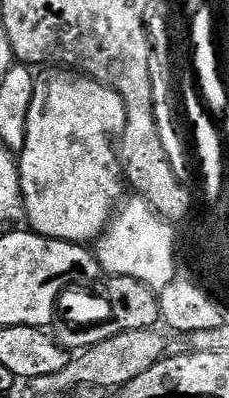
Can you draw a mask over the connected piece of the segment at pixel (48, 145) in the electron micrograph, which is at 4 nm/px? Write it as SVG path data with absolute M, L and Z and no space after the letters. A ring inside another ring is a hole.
M79 71L42 72L45 73L42 76L40 73L33 81L25 144L19 149L17 169L21 179L21 197L25 203L24 219L29 220L28 227L40 236L52 240L69 240L73 244L93 242L108 228L122 199L123 177L115 137L123 133L127 125L124 100L115 90Z

